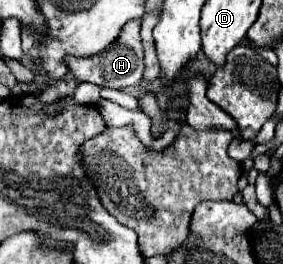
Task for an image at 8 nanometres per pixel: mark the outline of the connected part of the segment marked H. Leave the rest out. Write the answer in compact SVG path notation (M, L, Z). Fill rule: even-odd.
M133 18L131 22L127 22L127 26L123 26L119 38L111 46L107 46L107 50L93 54L93 58L75 58L67 54L69 70L79 82L91 82L97 86L107 86L107 88L117 88L117 90L135 86L143 78L143 70L145 70L143 46L135 46L135 42L139 40L139 28L141 28L141 20Z

